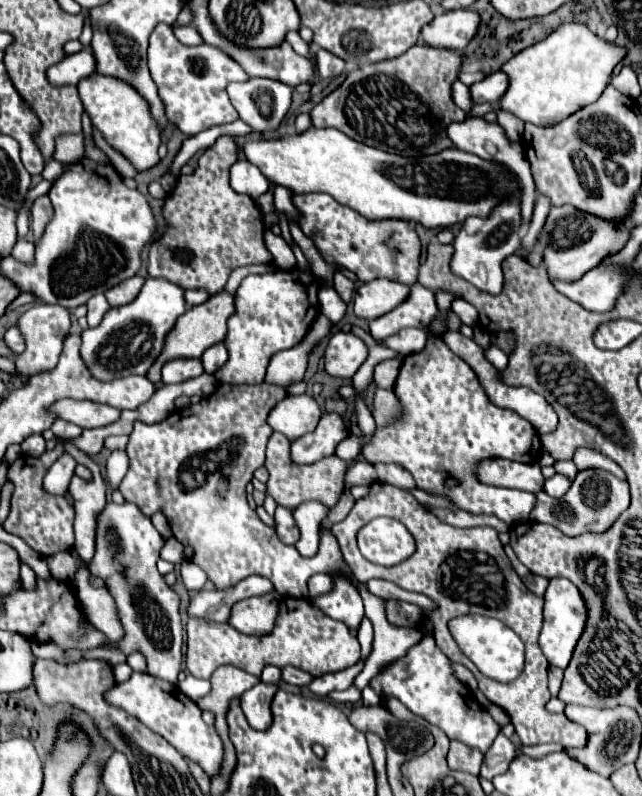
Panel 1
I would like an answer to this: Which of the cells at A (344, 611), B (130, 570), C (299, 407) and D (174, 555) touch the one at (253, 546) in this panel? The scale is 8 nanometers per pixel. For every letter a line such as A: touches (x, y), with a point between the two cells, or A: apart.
A: touches (343, 575)
B: touches (138, 508)
C: touches (269, 413)
D: touches (181, 544)

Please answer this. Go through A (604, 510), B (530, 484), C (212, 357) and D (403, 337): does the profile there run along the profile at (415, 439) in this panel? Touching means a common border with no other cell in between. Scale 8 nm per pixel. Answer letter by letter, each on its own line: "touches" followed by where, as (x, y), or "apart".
A: touches (533, 506)
B: touches (502, 486)
C: apart
D: touches (420, 348)

